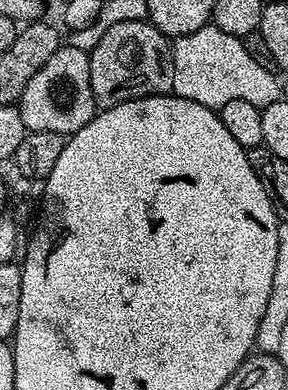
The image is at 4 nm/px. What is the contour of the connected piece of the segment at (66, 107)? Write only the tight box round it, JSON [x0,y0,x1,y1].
[18,44,98,136]

